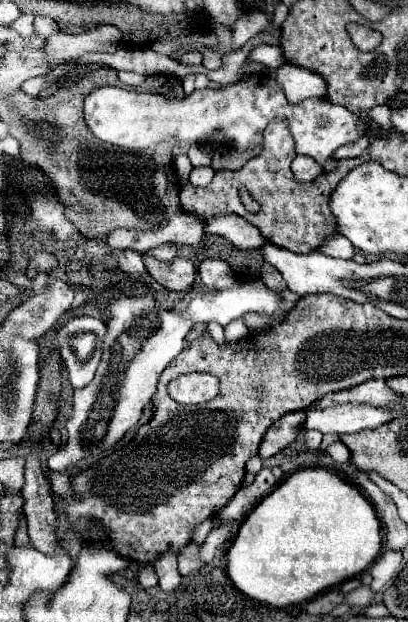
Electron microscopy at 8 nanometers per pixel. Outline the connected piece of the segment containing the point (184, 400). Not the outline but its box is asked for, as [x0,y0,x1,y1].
[168,374,218,404]

